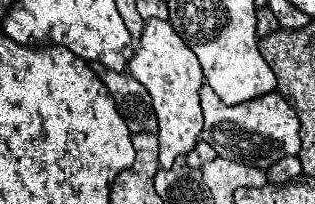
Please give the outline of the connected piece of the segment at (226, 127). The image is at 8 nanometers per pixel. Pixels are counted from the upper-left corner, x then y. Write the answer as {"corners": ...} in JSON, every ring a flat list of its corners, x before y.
{"corners":[[201,85,199,97,205,117,201,139,207,141,217,155,267,171,281,157,299,153,299,119,279,91,265,93,253,101,243,101,241,105,225,105,209,85]]}

